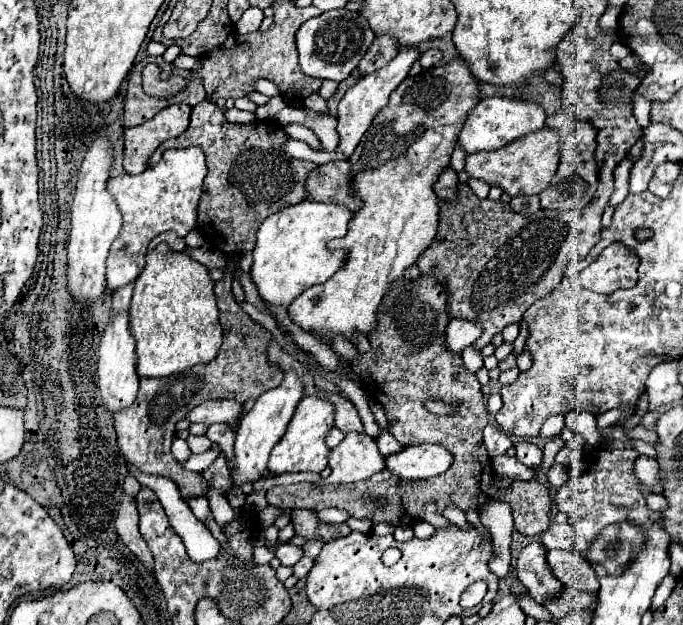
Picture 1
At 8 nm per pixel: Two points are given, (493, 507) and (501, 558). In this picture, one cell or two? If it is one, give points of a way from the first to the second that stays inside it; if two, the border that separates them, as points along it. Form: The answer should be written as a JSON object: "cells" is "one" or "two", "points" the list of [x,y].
{"cells":"one","points":[[500,533]]}

